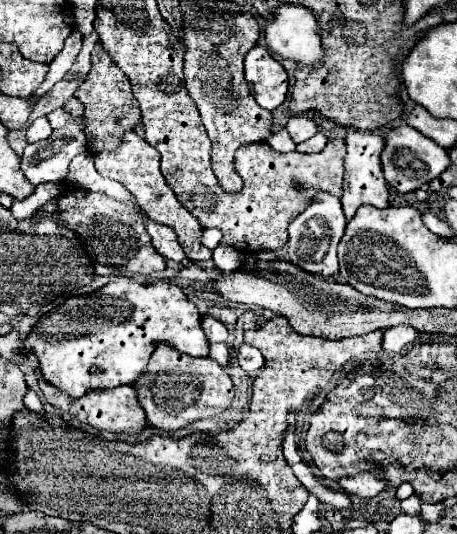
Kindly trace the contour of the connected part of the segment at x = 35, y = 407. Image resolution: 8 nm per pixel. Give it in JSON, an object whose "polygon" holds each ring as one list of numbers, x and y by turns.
{"polygon":[[29,388,29,392,27,392,27,396,25,396,23,402,25,402,25,406,27,406,33,414,39,414,39,416,45,414,45,410,43,410,43,402,39,400,39,396,37,396,31,388]]}

